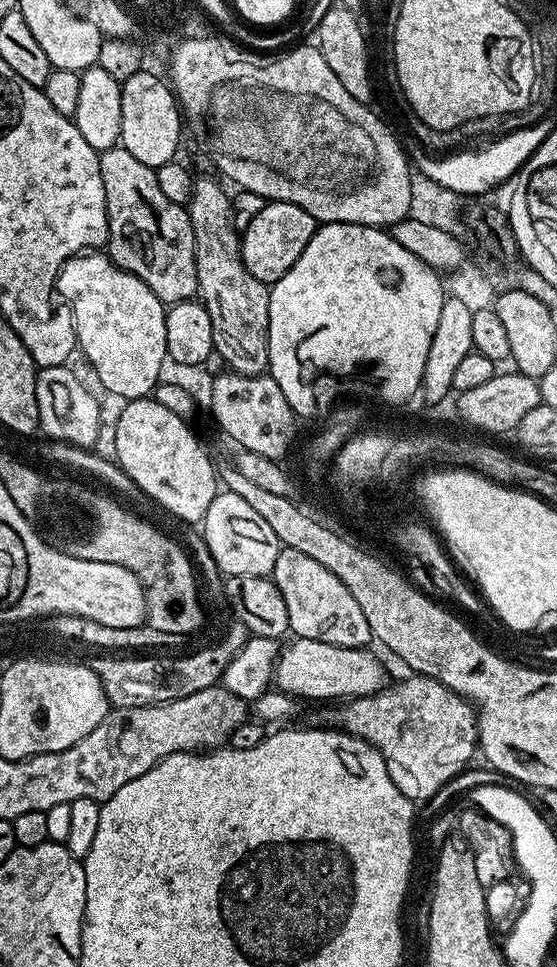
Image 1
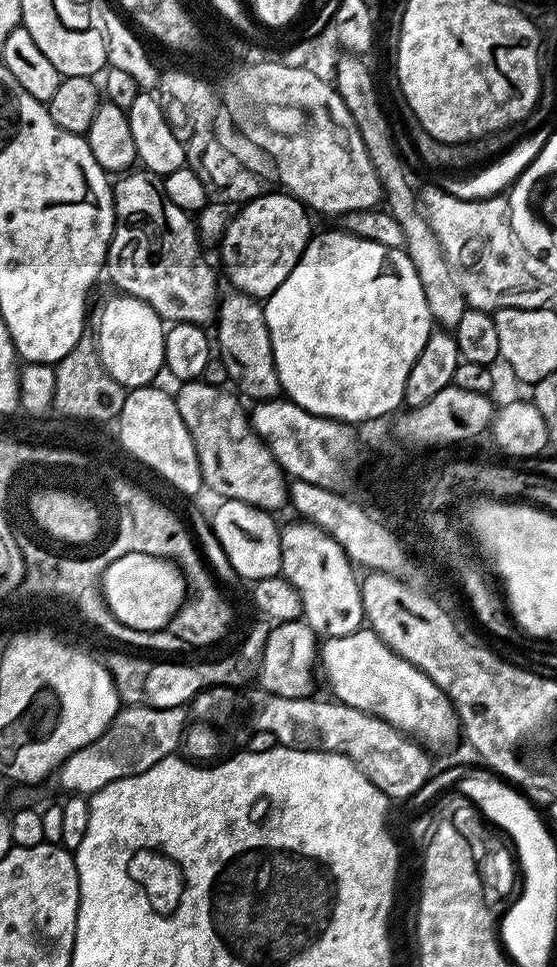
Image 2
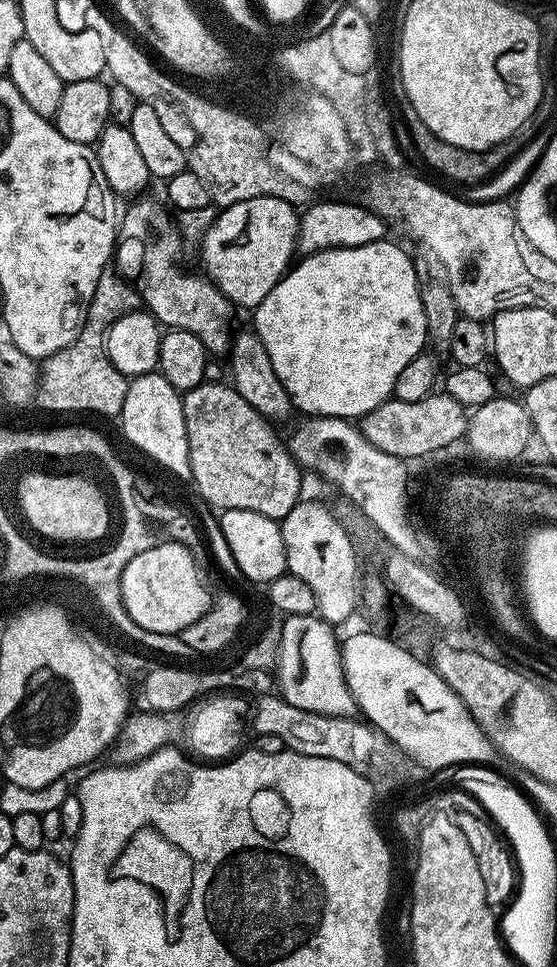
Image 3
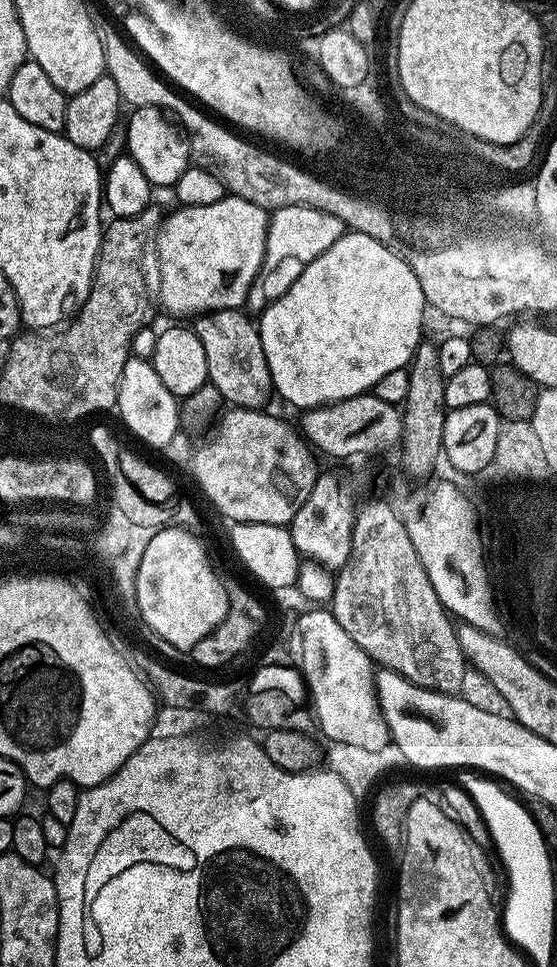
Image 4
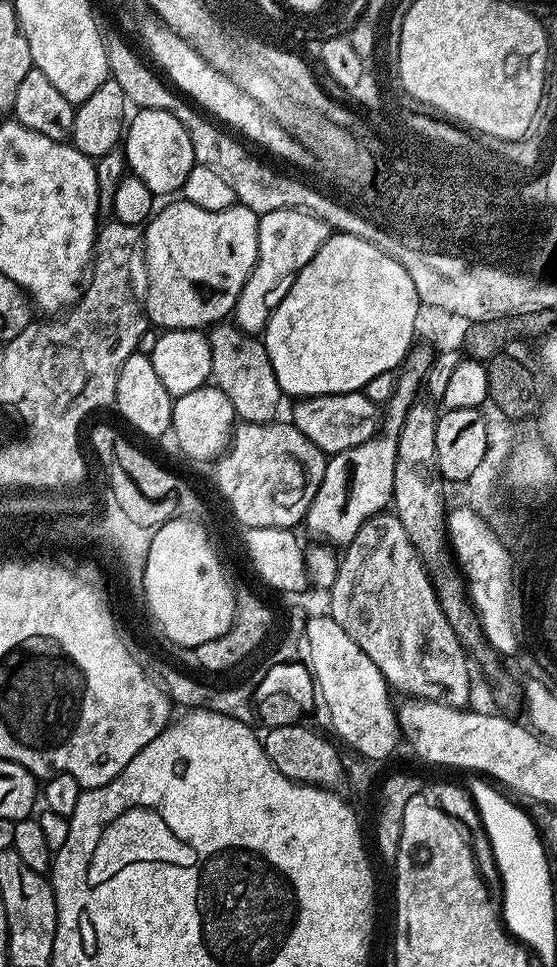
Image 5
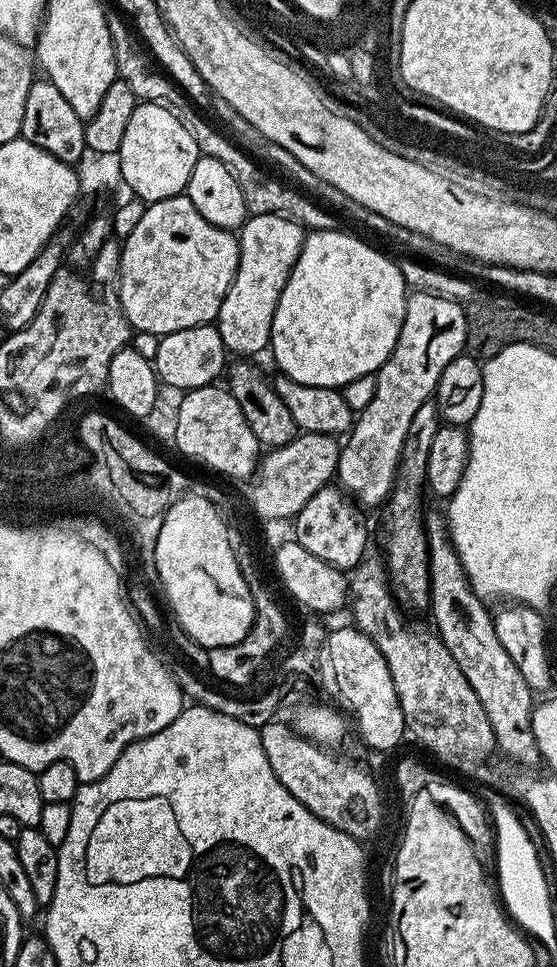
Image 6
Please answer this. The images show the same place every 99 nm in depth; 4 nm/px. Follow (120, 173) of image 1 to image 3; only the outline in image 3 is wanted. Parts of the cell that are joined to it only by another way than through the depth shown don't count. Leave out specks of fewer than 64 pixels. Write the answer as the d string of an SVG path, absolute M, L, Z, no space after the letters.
M140 204L128 212L128 236L133 240L133 250L140 252L140 264L144 267L140 272L138 291L147 311L169 329L194 334L213 357L227 357L234 344L234 331L228 325L234 305L210 280L199 275L187 276L178 265L172 264L182 250L177 225L171 219L168 221L167 214L158 205L147 208Z

